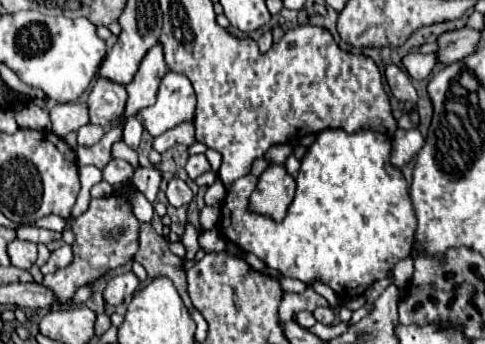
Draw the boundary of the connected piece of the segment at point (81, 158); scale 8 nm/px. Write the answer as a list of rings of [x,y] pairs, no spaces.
[[[112,128],[106,132],[106,136],[90,146],[90,148],[82,148],[78,146],[76,148],[76,156],[78,156],[78,166],[84,166],[84,164],[92,164],[96,168],[104,168],[108,162],[110,162],[110,146],[116,142],[116,140],[122,140],[122,132],[118,132],[118,128]]]

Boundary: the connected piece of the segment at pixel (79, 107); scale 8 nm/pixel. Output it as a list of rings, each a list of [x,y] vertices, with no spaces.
[[[74,102],[74,104],[56,104],[50,110],[52,120],[52,132],[58,132],[58,136],[66,136],[72,130],[78,130],[80,126],[90,122],[88,116],[88,104],[86,102]]]

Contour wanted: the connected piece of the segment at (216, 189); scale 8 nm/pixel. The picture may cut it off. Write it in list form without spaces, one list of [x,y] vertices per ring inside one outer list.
[[[220,178],[216,180],[216,184],[212,184],[208,190],[206,190],[206,196],[204,196],[204,200],[206,200],[206,204],[208,206],[214,206],[214,208],[218,208],[220,204],[222,204],[222,196],[224,196],[224,184],[220,182]]]

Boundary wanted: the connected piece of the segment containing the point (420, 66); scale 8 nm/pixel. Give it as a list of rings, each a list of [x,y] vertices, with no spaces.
[[[406,54],[402,64],[414,80],[424,80],[436,66],[436,54]]]

